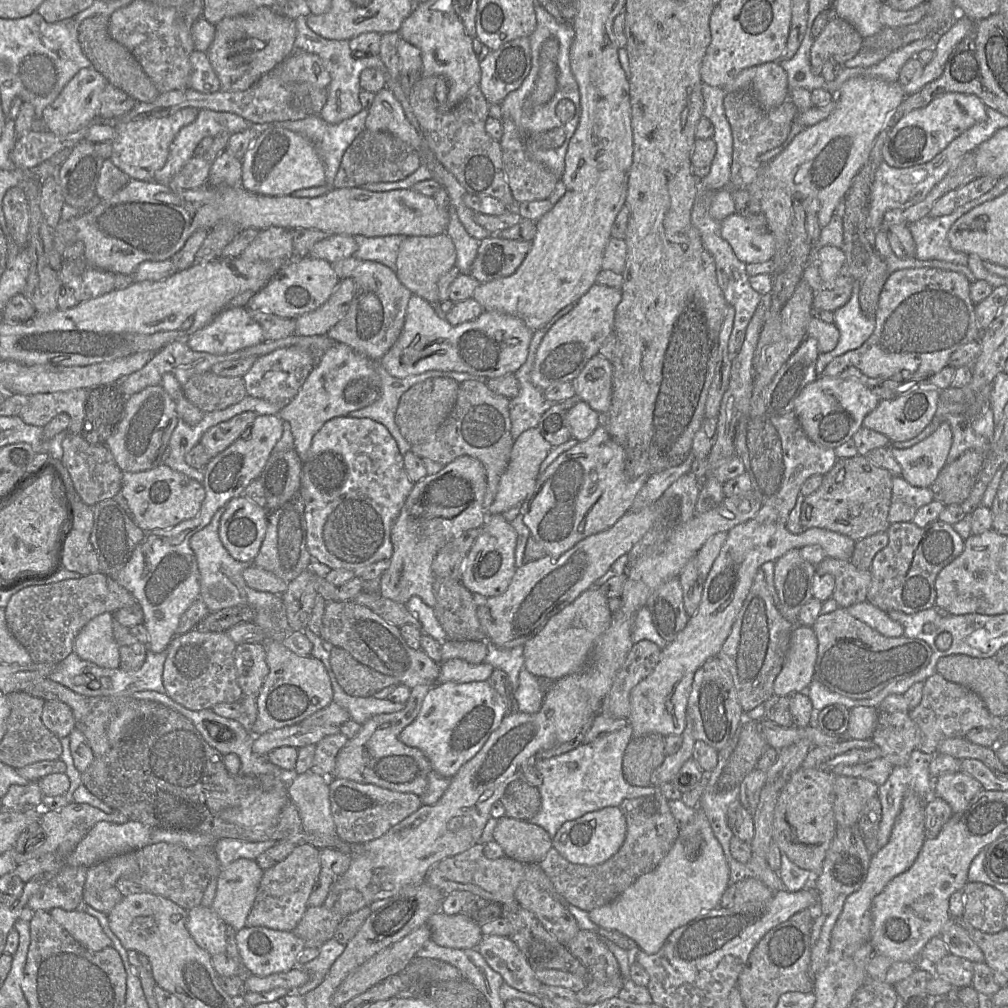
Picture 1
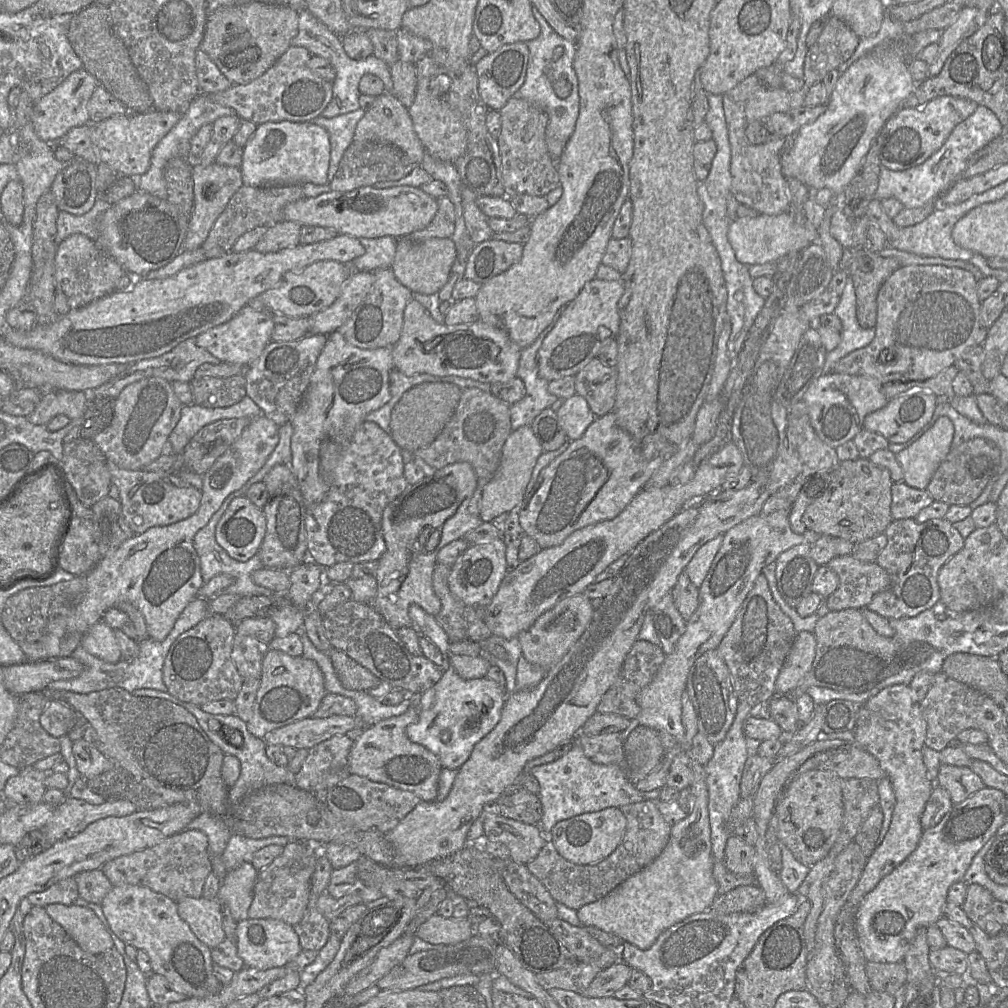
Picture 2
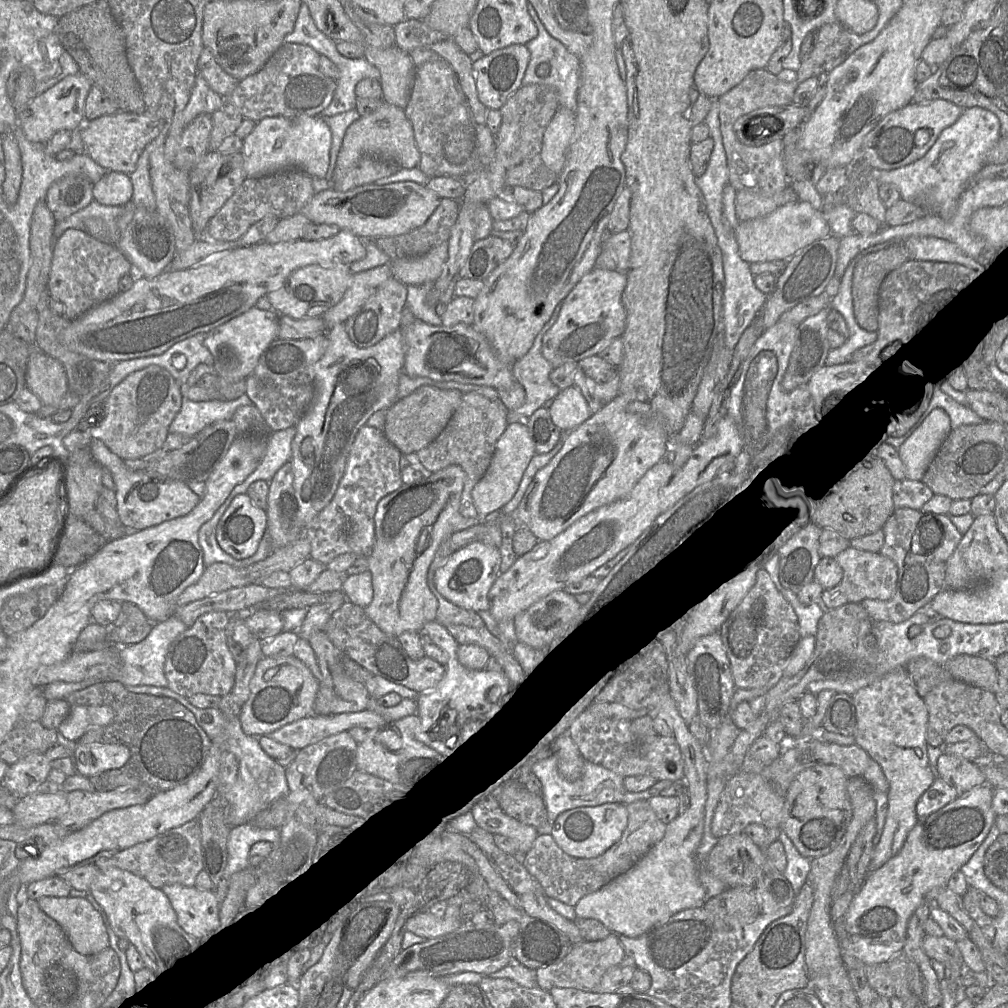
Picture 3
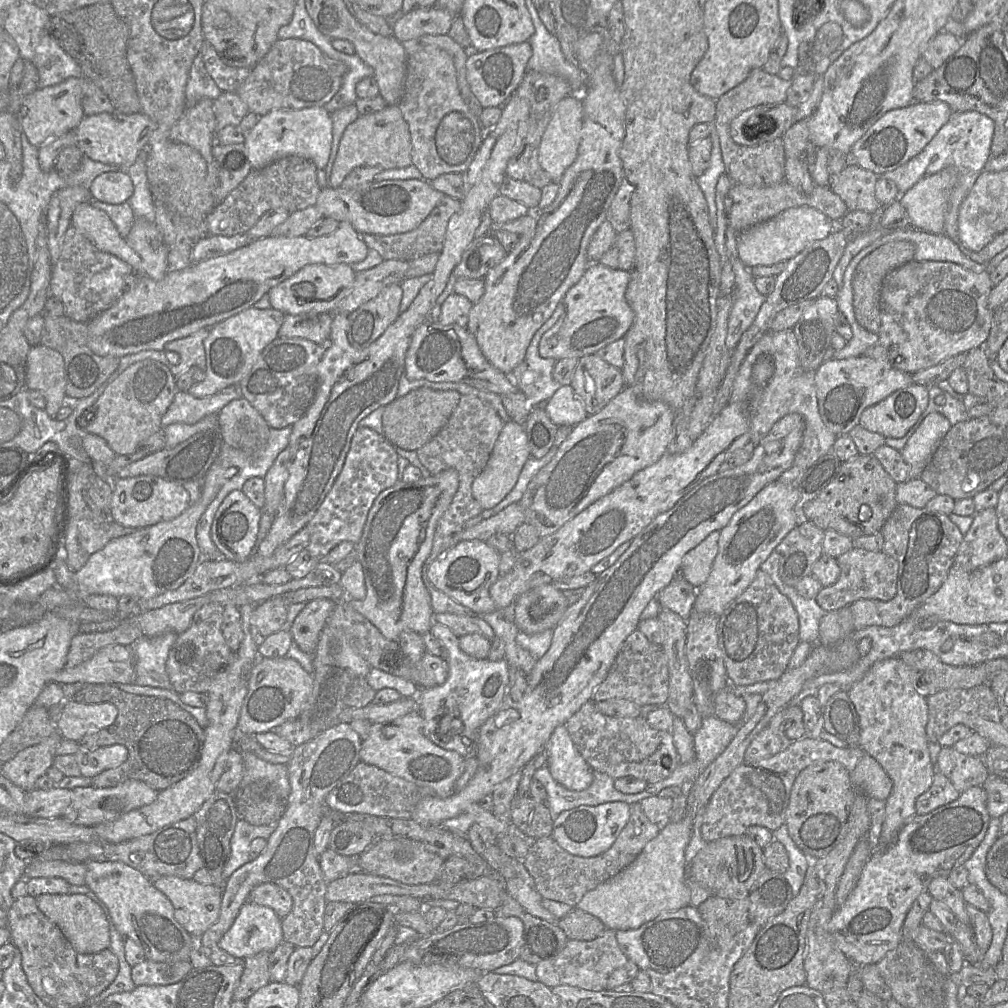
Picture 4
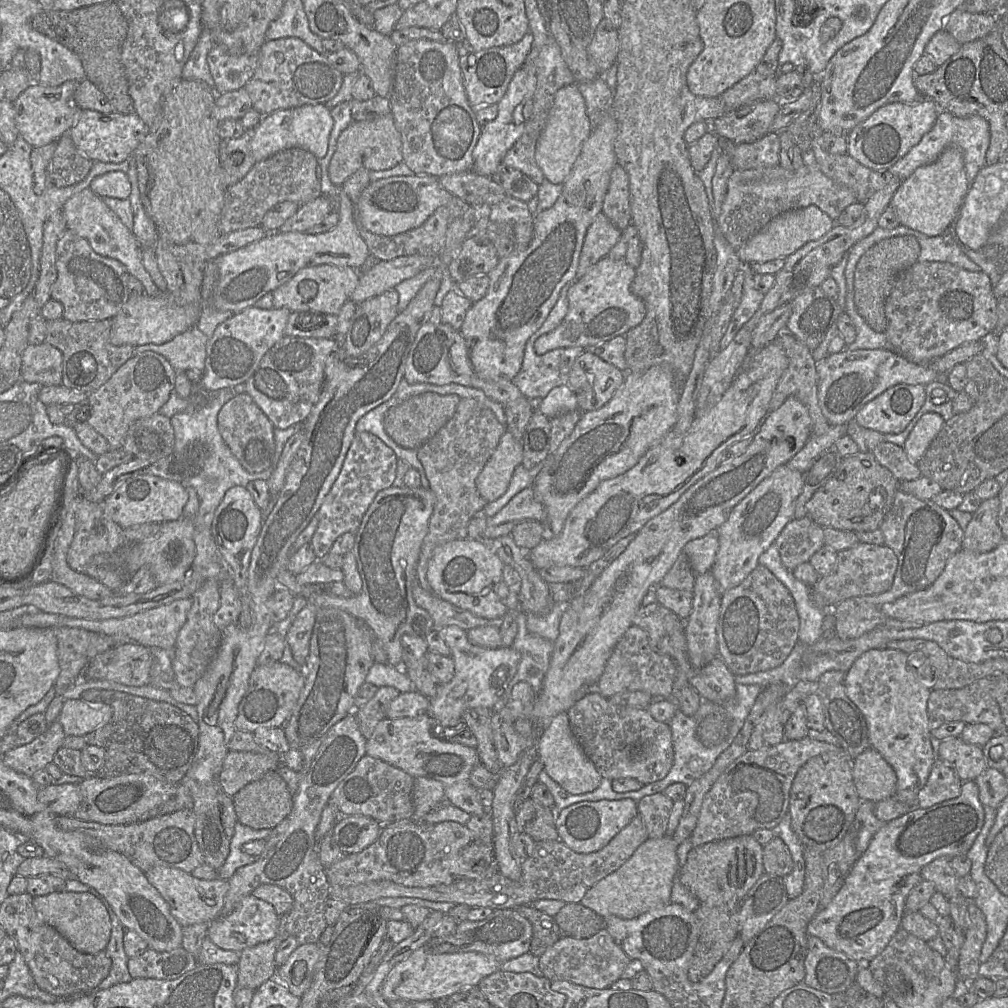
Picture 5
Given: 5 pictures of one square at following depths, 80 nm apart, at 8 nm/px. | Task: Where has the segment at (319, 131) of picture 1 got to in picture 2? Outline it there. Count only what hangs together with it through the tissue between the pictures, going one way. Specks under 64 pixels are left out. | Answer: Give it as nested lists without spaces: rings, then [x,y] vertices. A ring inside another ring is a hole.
[[[359,108],[353,112],[333,118],[326,118],[320,115],[310,121],[324,128],[330,137],[331,155],[328,169],[329,183],[333,180],[345,151],[353,142],[356,125],[365,113],[363,109]]]

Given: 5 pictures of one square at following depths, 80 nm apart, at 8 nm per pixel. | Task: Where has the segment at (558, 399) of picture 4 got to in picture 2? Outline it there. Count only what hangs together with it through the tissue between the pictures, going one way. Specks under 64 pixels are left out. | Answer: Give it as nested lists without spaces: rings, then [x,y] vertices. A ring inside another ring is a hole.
[[[577,393],[565,399],[556,414],[570,441],[580,438],[596,418],[586,399]]]

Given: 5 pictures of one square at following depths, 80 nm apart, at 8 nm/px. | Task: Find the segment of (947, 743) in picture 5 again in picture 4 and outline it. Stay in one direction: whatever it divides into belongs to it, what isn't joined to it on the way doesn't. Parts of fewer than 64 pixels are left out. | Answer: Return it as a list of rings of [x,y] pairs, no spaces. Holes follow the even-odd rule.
[[[951,746],[941,748],[936,770],[945,775],[960,793],[981,786],[990,774],[983,758],[960,753]]]

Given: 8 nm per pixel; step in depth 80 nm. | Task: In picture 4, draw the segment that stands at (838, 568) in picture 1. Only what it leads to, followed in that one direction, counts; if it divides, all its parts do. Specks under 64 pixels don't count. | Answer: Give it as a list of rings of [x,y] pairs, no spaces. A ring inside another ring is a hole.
[[[852,547],[836,558],[840,569],[838,580],[831,586],[822,587],[815,597],[818,605],[825,611],[849,606],[860,599],[891,600],[896,594],[898,562],[882,551],[867,551]]]

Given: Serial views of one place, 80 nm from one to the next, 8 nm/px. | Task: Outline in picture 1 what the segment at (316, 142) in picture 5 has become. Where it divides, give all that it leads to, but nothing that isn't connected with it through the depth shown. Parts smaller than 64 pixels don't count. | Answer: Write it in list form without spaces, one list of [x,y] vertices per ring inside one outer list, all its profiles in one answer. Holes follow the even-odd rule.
[[[281,127],[260,128],[260,133],[242,159],[240,186],[266,196],[286,196],[304,188],[326,185],[323,162],[305,137]]]

